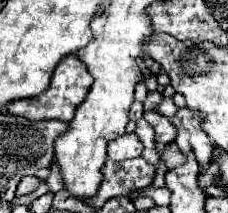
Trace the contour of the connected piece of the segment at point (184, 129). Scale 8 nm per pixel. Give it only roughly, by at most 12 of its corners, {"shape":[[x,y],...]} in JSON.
{"shape":[[163,98],[157,112],[177,130],[183,154],[195,152],[205,168],[211,160],[211,140],[197,112],[177,108]]}

